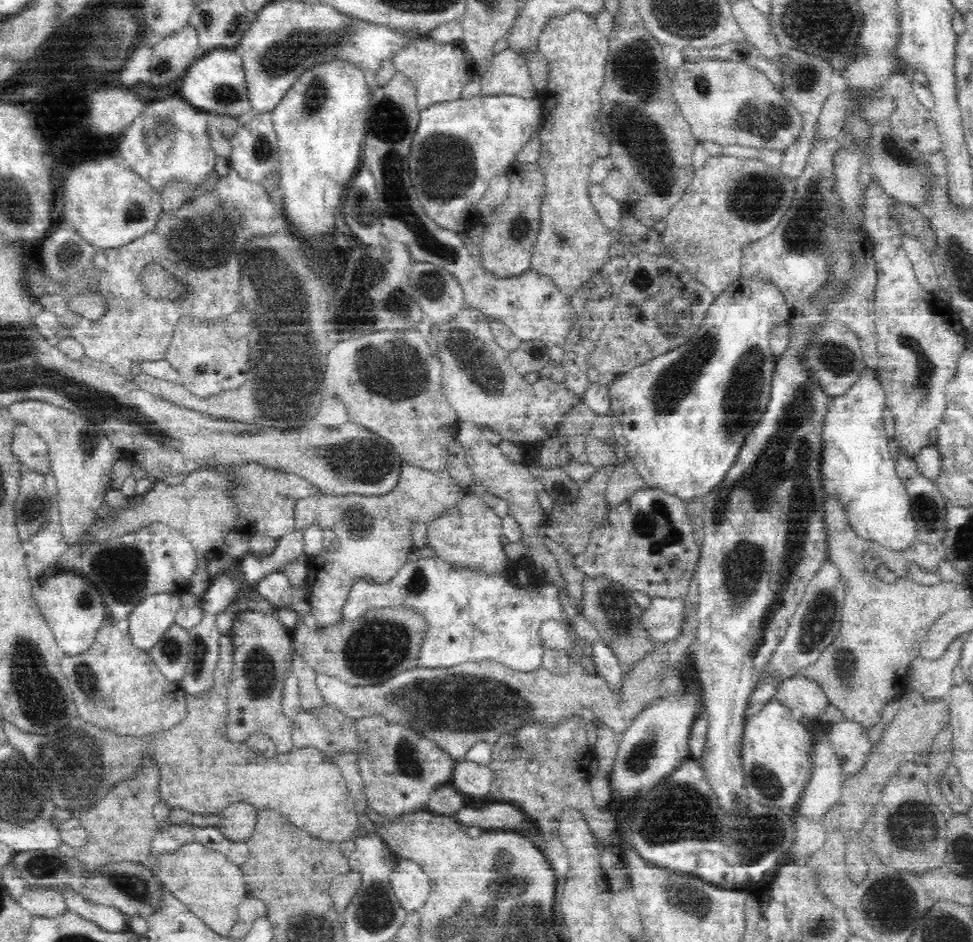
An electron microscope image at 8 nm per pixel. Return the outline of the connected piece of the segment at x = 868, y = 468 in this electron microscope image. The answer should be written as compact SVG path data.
M864 370L860 378L844 393L836 396L830 404L828 422L824 428L824 448L822 458L823 488L827 492L839 492L849 514L852 530L866 541L875 541L889 550L903 553L910 550L920 539L909 494L904 483L895 472L895 463L890 454L890 439L883 428L883 407L885 395L878 383L876 372Z

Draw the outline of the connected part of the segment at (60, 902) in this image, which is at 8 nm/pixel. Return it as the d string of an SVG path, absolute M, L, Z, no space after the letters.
M28 882L17 900L32 916L62 915L67 908L58 886L38 885L38 882Z

